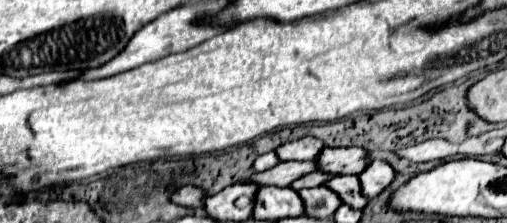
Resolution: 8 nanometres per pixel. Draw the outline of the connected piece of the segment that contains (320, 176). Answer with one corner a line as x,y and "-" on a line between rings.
317,170
317,172
307,174
307,178
299,178
299,180
295,180
291,186
311,186
311,188
315,188
315,186
321,186
321,184
329,182
331,178
333,178
333,174
327,174
327,172

